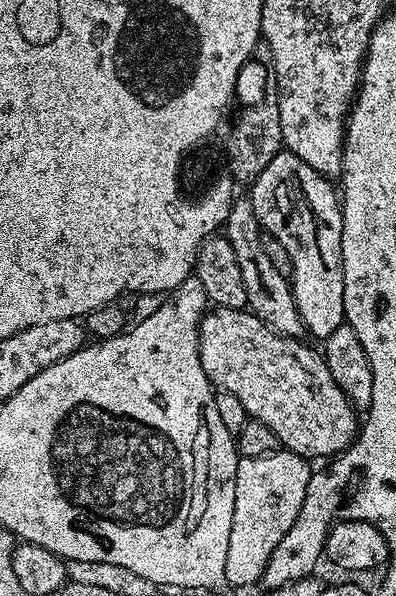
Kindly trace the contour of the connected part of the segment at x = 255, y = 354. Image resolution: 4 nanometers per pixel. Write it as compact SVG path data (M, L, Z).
M222 306L209 309L200 320L200 359L213 387L238 396L249 418L257 418L266 428L274 428L274 436L278 436L283 449L309 460L328 460L343 454L352 445L358 433L358 414L346 400L342 388L334 384L323 357L317 351L315 354L304 340L277 334L251 310Z

